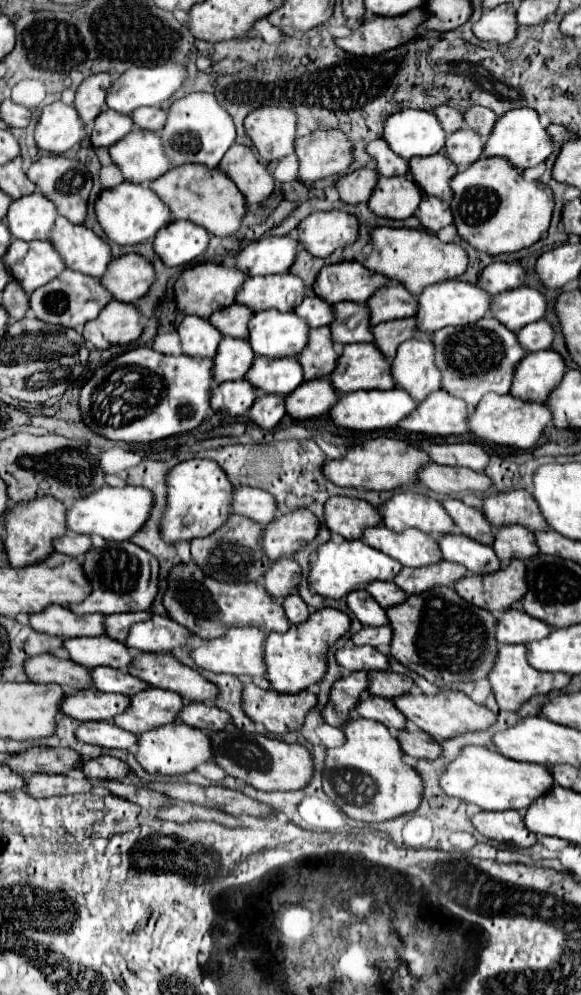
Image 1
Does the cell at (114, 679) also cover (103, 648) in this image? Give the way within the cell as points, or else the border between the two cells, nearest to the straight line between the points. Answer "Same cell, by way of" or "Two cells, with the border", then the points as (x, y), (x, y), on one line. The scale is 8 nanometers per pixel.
Two cells, with the border (88, 669), (96, 668), (99, 666), (110, 666), (111, 668), (116, 668), (122, 671), (125, 670)

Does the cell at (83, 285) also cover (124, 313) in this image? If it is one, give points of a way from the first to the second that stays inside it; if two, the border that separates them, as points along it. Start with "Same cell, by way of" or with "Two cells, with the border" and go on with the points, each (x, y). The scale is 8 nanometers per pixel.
Two cells, with the border (81, 331), (84, 329), (85, 324), (91, 323), (91, 320), (95, 320), (99, 316), (99, 312), (102, 312), (103, 308), (106, 308), (112, 299)

